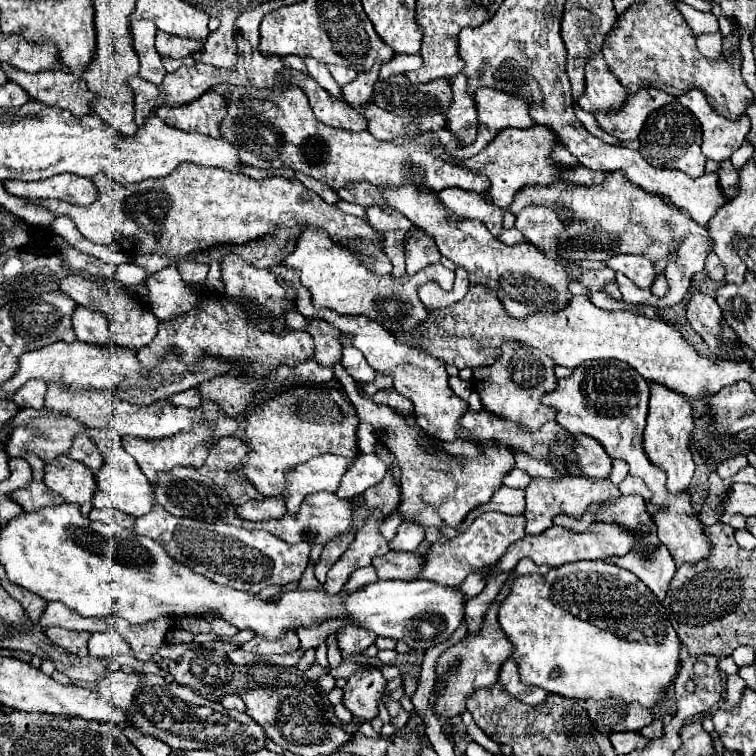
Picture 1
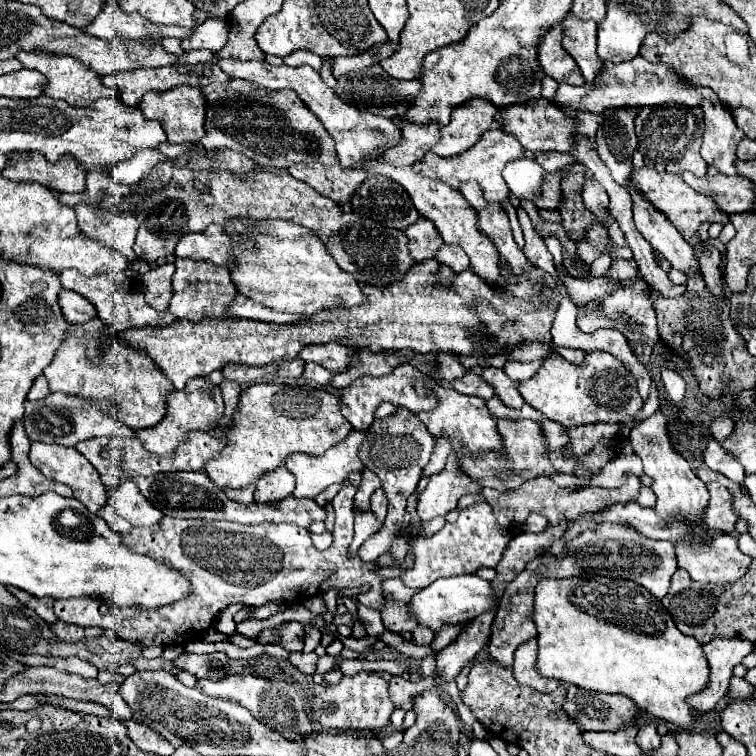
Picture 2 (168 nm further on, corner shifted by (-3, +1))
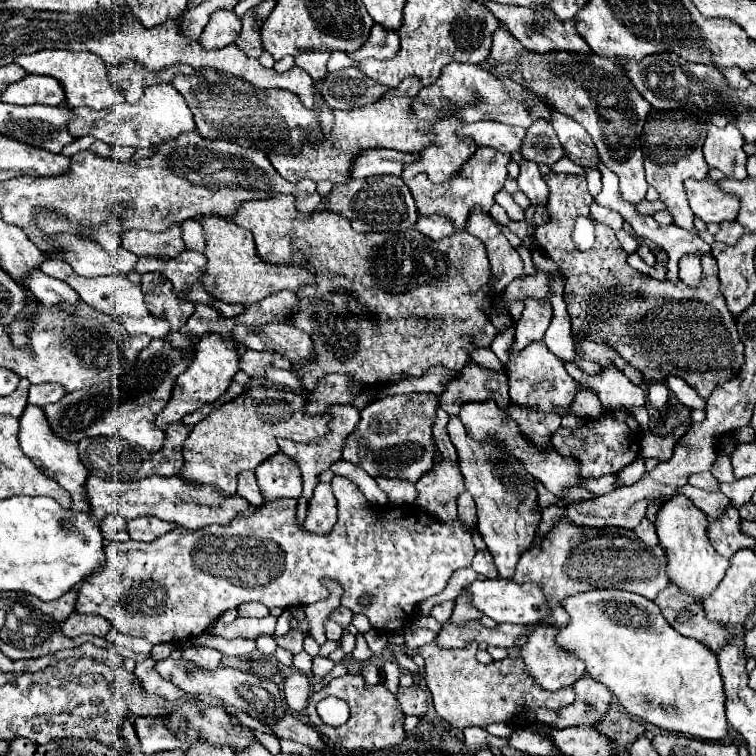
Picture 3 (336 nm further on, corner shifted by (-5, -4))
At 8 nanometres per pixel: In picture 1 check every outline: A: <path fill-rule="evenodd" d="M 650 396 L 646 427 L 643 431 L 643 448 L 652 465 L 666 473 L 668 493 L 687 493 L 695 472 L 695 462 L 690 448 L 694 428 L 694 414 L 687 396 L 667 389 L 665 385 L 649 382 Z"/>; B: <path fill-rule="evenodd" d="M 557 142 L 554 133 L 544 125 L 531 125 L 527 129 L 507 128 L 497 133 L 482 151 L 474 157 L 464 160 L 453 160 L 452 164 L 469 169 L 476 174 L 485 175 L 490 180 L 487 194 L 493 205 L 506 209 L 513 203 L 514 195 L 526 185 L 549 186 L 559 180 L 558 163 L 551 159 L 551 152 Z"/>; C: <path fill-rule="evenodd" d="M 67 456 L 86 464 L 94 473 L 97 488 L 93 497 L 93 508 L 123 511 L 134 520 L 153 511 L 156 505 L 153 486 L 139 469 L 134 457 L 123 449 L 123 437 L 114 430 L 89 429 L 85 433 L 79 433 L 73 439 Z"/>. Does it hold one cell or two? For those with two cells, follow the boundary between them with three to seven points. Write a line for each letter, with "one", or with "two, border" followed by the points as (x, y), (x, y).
A: one
B: one
C: two, border (84, 433), (99, 448), (104, 457), (95, 476)

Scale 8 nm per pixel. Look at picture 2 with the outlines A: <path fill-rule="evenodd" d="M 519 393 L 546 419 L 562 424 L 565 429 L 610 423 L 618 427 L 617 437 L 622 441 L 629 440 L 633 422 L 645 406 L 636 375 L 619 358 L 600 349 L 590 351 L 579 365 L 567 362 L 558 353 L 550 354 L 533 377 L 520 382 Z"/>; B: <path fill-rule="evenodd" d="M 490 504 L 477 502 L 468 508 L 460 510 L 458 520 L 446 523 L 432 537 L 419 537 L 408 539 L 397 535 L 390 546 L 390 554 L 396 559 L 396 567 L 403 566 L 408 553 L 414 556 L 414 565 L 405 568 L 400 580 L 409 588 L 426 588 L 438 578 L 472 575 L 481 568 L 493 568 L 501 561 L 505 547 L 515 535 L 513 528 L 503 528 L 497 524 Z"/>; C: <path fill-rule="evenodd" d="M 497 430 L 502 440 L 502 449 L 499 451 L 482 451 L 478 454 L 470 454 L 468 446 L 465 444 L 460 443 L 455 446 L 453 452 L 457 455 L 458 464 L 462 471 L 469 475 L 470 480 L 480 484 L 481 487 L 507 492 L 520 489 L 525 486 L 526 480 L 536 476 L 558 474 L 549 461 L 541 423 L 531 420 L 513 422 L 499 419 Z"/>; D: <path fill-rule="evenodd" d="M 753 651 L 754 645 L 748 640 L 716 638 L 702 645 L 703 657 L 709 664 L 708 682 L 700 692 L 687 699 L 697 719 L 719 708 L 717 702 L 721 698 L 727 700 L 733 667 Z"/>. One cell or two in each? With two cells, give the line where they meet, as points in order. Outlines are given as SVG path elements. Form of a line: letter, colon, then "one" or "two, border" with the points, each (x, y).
A: one
B: one
C: one
D: one

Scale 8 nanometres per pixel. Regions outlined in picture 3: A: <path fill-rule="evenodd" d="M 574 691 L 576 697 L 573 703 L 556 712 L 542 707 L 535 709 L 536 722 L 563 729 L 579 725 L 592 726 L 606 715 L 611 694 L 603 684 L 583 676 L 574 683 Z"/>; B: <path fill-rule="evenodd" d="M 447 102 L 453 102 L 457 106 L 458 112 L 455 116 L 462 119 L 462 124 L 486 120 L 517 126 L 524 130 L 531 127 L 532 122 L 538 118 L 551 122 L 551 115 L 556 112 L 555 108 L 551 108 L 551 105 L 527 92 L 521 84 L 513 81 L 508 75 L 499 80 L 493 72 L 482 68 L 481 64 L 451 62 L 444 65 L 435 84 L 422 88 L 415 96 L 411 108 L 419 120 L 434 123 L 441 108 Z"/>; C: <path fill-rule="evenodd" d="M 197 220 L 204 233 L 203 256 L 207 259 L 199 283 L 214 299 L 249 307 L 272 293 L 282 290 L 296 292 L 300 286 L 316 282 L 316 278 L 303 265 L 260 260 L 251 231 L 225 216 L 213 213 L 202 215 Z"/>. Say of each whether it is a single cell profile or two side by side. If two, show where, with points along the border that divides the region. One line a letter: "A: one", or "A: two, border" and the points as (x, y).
A: one
B: one
C: one

